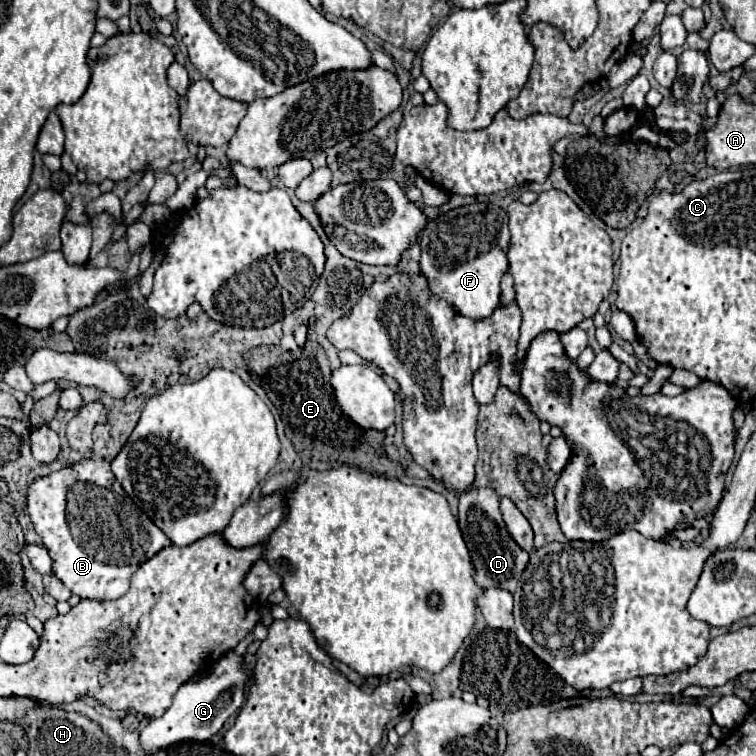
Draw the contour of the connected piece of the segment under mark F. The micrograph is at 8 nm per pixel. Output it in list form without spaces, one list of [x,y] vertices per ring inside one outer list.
[[[479,201],[451,209],[429,221],[421,233],[421,275],[427,279],[435,297],[453,305],[459,315],[469,319],[487,319],[499,303],[499,281],[509,269],[509,229],[507,213],[491,203]]]

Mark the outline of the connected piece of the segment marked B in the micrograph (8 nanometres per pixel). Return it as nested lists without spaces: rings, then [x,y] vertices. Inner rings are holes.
[[[83,459],[33,481],[27,511],[53,559],[53,573],[83,599],[117,599],[127,593],[131,575],[171,539],[127,497],[107,461]]]

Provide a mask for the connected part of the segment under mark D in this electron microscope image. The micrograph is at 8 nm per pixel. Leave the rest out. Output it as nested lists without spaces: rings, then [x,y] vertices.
[[[489,489],[481,491],[467,491],[459,497],[459,527],[463,533],[463,539],[467,543],[471,563],[475,567],[475,581],[479,587],[501,587],[513,591],[517,587],[517,581],[529,561],[529,553],[523,551],[507,533],[505,523],[501,519],[499,511],[499,497],[497,493]]]

